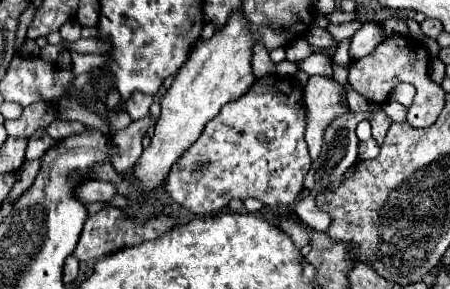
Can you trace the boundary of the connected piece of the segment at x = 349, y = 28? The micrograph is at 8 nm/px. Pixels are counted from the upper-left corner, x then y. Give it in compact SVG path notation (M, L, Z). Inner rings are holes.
M349 21L349 23L341 23L341 25L329 25L327 31L337 39L337 41L343 41L345 37L351 37L355 35L355 31L365 25L363 21Z

